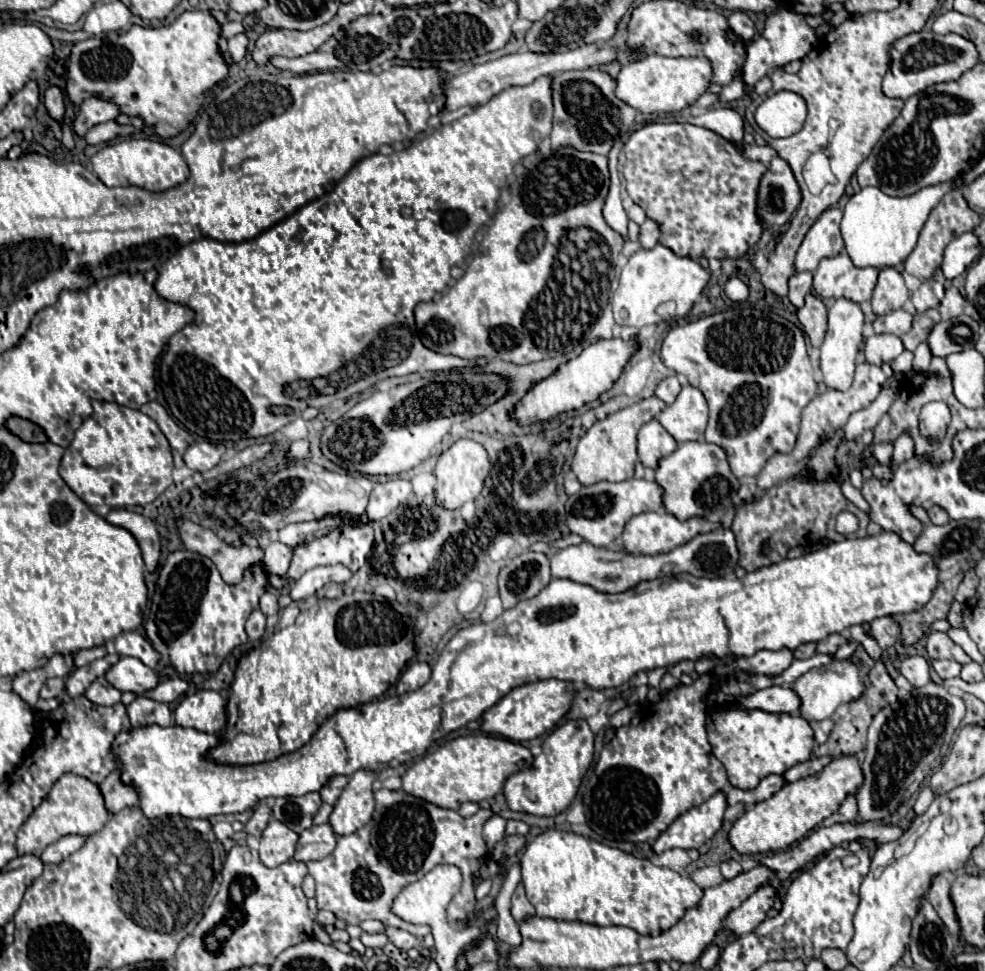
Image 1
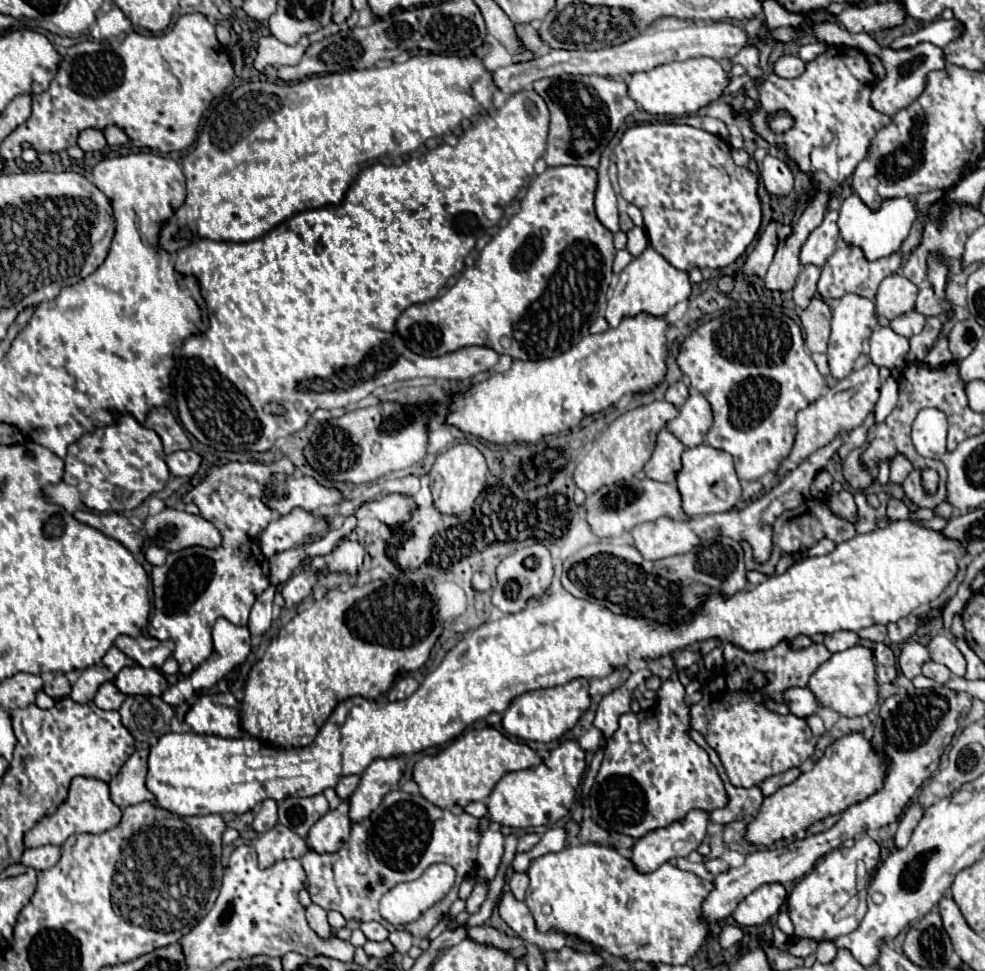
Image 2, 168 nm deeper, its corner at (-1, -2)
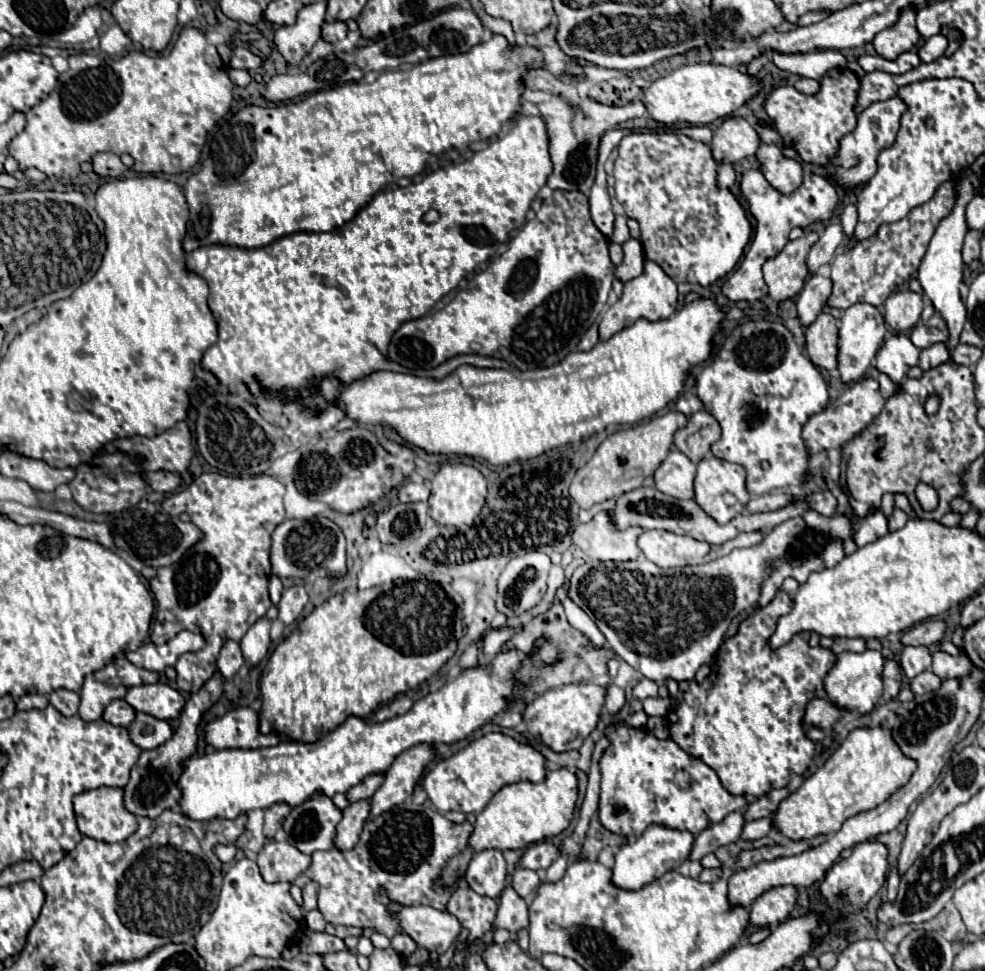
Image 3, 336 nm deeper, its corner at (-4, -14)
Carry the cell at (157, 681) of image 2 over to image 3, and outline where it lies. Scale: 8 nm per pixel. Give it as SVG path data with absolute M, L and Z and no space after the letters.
M166 683L130 687L126 691L124 701L132 705L136 711L144 711L166 721L176 719L184 709L184 697Z

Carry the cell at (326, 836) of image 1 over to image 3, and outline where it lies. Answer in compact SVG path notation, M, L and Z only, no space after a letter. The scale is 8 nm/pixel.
M368 801L350 803L342 813L344 815L336 827L334 847L340 851L350 851L358 843L362 825L368 819Z

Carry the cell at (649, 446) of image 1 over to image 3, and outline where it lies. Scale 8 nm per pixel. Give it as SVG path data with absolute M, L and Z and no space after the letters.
M672 449L662 465L654 473L654 485L658 491L678 497L678 499L694 499L694 481L696 465L678 449Z

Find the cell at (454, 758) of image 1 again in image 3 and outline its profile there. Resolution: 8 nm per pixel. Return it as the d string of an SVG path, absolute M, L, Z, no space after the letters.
M488 733L480 739L468 743L462 751L454 753L448 759L438 761L422 779L422 785L428 793L428 799L440 813L462 811L462 813L480 813L488 801L504 785L518 781L540 783L546 775L544 757L530 745L522 745L516 739L502 733Z

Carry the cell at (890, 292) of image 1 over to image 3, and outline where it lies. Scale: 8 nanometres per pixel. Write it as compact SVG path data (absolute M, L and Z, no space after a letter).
M896 291L884 303L884 319L894 331L910 331L922 313L922 297L914 291Z

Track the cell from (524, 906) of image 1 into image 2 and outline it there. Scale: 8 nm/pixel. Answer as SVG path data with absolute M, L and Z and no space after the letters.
M513 873L511 879L509 879L509 891L515 895L515 899L523 901L525 899L525 891L529 887L529 877L527 873Z

